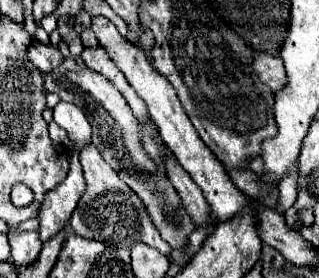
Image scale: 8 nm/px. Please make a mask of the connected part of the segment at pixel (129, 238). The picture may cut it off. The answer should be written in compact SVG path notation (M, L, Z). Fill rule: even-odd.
M86 144L80 150L80 162L84 168L84 178L86 178L86 192L82 194L72 218L70 226L76 234L92 240L100 240L118 248L128 248L134 242L144 242L156 250L160 250L164 256L170 254L170 244L164 242L154 228L142 200L124 184L118 174L106 164L102 158L100 150L94 144Z

